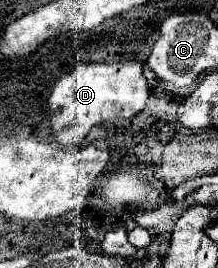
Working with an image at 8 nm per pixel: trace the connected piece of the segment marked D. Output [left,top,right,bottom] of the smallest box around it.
[48,60,150,148]

